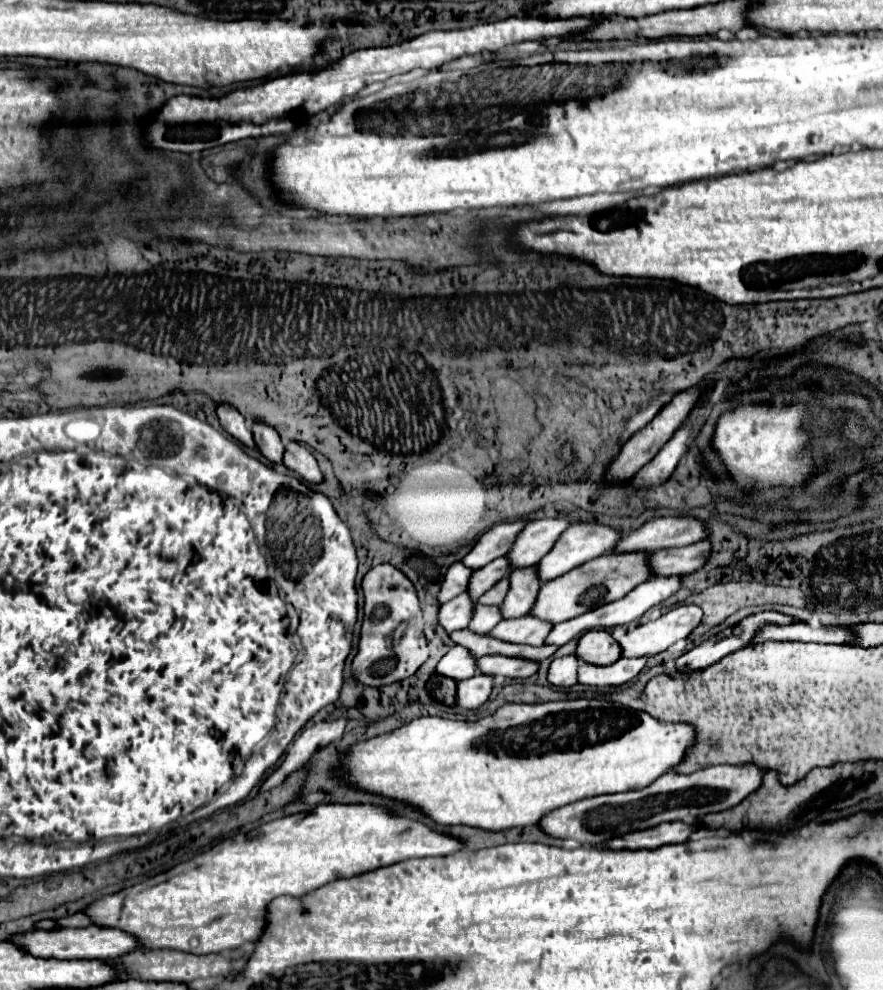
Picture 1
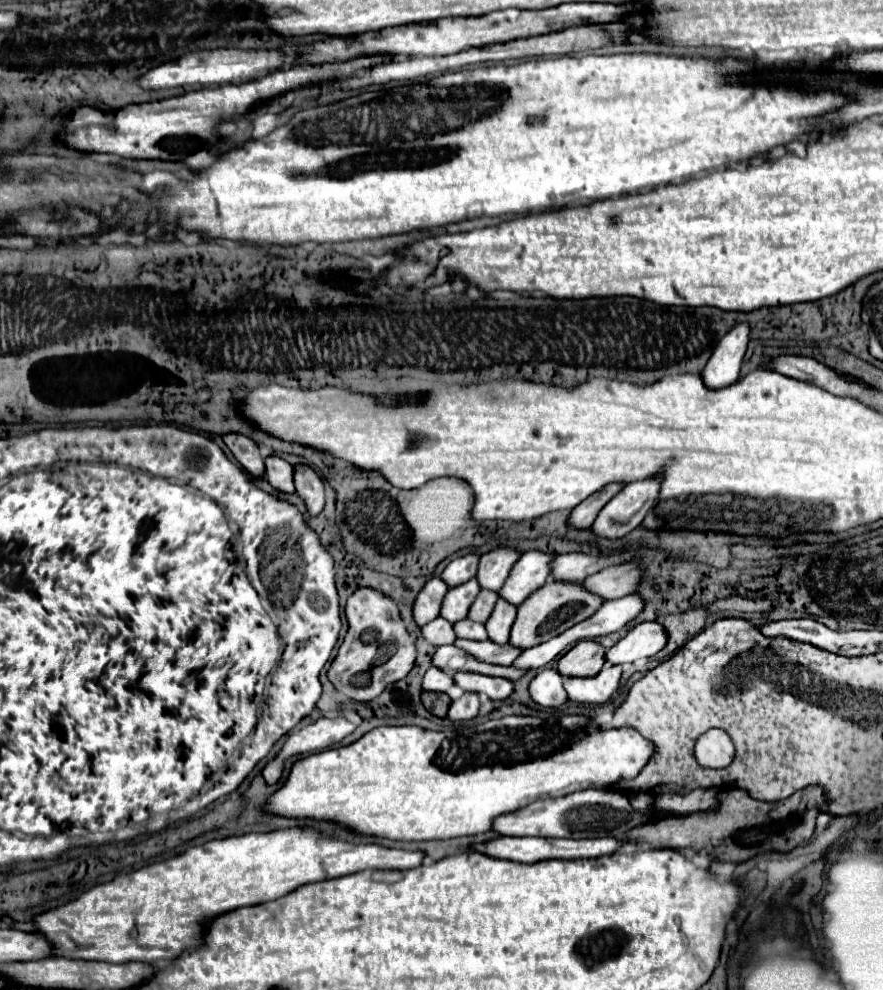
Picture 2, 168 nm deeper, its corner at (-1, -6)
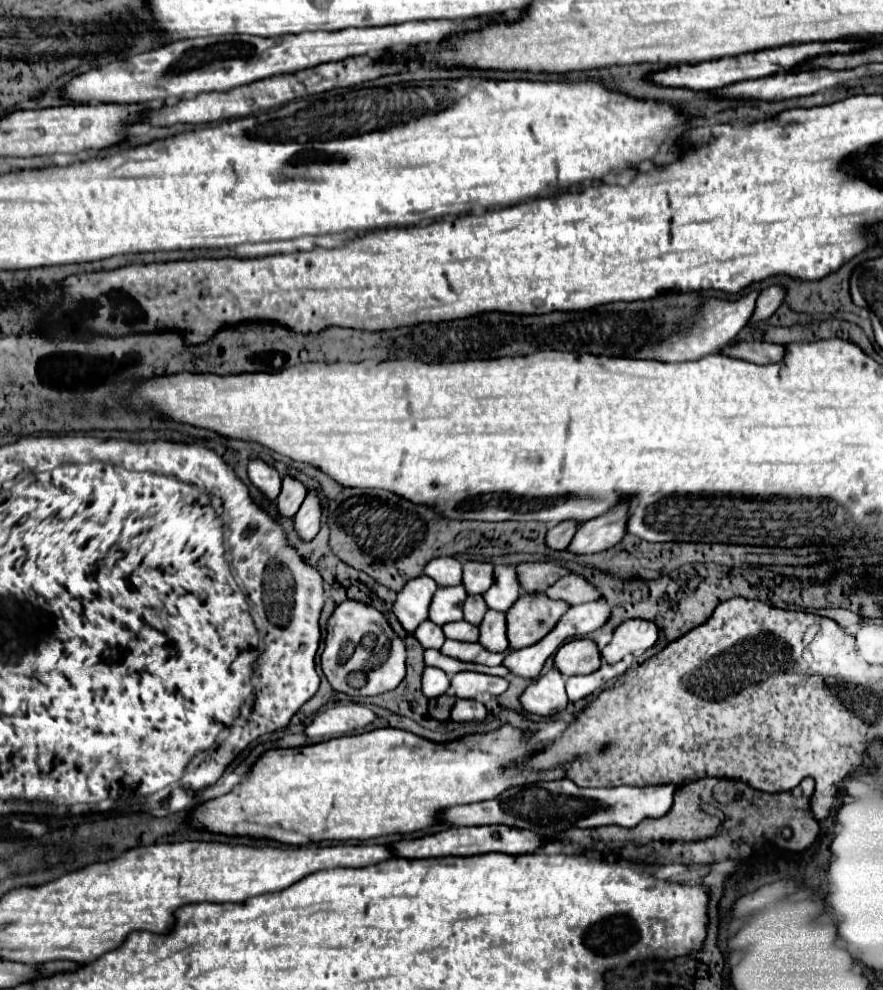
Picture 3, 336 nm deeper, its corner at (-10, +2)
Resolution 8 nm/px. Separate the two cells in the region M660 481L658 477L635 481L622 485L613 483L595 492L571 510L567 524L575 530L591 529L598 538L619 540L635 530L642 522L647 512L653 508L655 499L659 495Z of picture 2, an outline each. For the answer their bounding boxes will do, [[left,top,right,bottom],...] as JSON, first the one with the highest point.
[[590,477,659,540],[567,483,622,530]]

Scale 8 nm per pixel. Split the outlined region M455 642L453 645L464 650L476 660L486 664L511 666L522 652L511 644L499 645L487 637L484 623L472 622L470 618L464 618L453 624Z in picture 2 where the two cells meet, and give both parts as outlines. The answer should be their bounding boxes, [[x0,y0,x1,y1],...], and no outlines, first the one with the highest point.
[[453,618,488,641],[453,639,522,666]]

